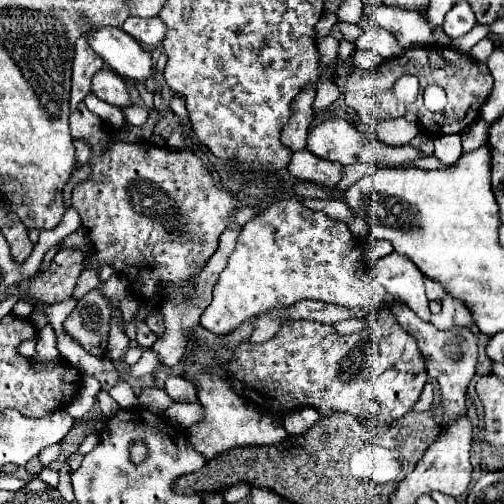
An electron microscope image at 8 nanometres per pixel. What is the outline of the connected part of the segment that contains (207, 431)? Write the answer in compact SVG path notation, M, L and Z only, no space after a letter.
M200 372L194 382L198 384L198 402L204 408L202 420L188 428L188 440L192 448L202 454L206 460L216 458L222 452L228 452L234 446L270 446L284 440L288 434L282 426L274 426L274 416L254 408L252 404L242 402L242 398L234 396L230 388L226 388L226 380L216 374Z

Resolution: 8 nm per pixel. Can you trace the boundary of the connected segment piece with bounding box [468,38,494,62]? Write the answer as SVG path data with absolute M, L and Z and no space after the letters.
M484 38L484 40L480 40L468 54L472 54L474 56L474 60L478 60L478 62L484 62L486 60L486 56L490 54L490 50L494 50L494 44L492 44L492 40L488 40L488 38Z

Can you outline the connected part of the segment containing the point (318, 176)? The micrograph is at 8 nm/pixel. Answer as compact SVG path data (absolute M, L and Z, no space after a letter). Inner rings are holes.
M308 150L294 152L288 166L290 174L296 176L298 180L314 182L326 188L336 188L336 184L342 180L342 168L342 164L312 156Z

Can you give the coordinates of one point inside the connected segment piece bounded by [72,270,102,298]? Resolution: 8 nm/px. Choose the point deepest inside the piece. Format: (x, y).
(88, 281)

